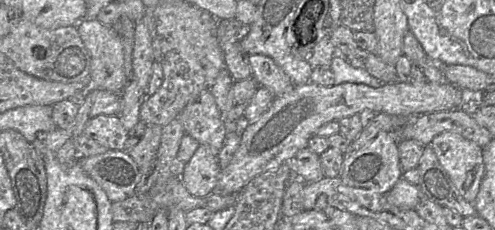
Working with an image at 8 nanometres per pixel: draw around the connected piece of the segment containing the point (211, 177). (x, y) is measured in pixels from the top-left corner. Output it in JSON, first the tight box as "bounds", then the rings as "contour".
{"bounds":[180,145,221,197],"contour":[[[200,145],[185,165],[180,179],[191,195],[204,197],[215,192],[221,171],[217,153]]]}

